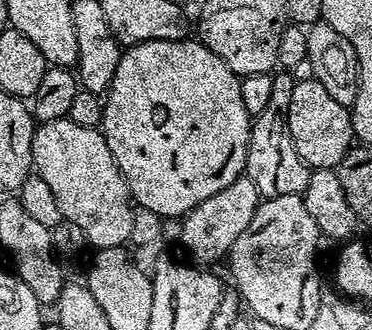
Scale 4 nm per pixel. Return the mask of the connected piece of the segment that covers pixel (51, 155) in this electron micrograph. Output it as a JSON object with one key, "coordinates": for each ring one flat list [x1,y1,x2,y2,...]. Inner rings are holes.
{"coordinates":[[66,117,38,123,33,136,31,165,34,173,49,184,53,197,57,199,57,208,61,208,63,213,63,221,77,224,96,251,123,246,128,241,129,227,133,224,133,199,117,168,117,160,113,160,113,152,109,152,109,144,105,144,98,129,81,128,81,124,73,124]]}

